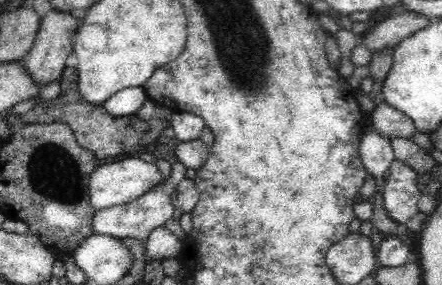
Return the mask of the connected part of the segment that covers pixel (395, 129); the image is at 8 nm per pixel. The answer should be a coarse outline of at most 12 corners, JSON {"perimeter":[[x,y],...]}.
{"perimeter":[[384,102],[371,115],[385,139],[409,139],[413,122]]}

